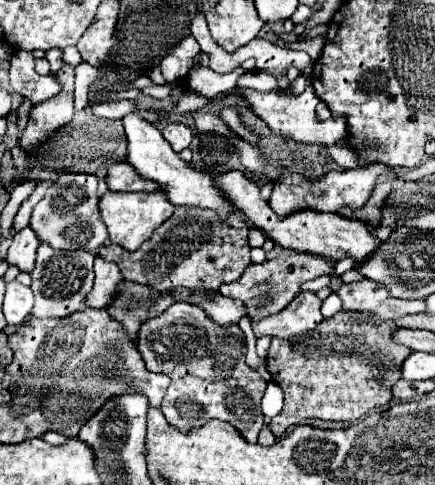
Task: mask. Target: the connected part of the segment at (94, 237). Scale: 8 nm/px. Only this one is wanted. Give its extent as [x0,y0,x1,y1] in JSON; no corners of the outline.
[30,173,106,253]

